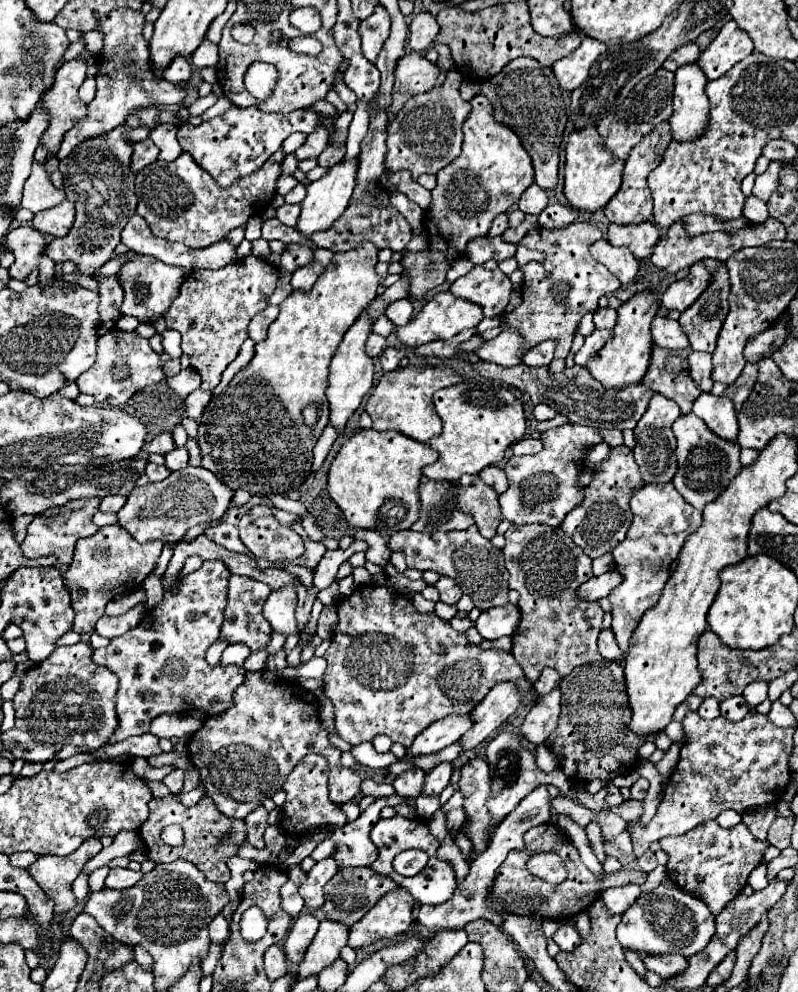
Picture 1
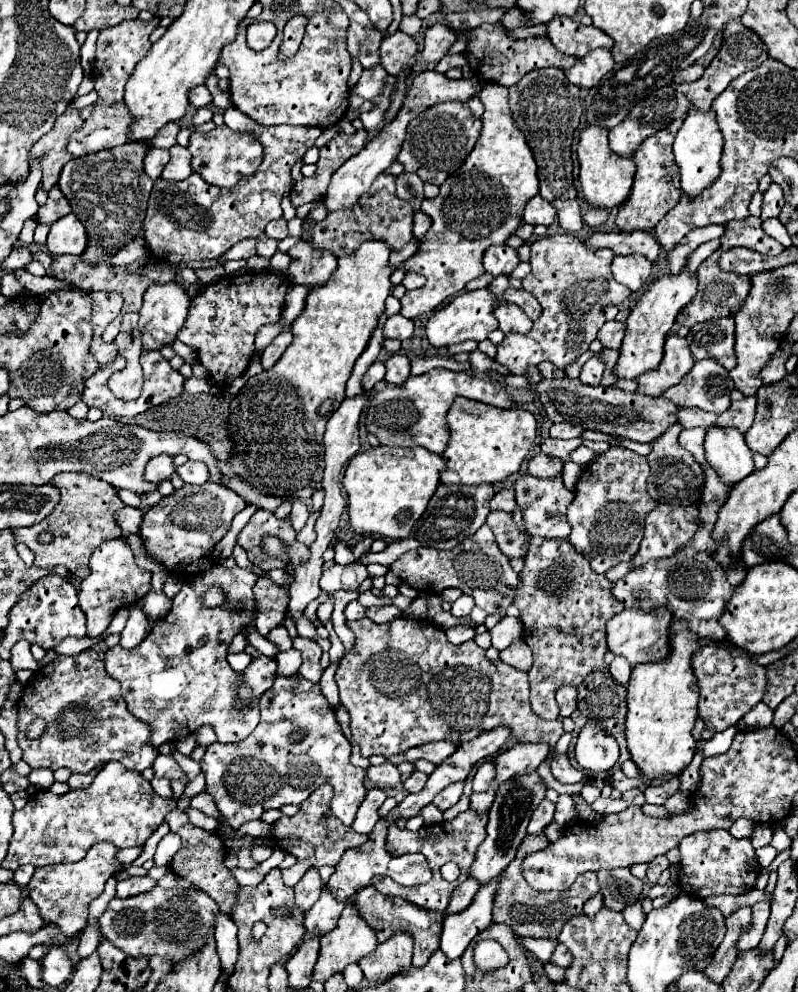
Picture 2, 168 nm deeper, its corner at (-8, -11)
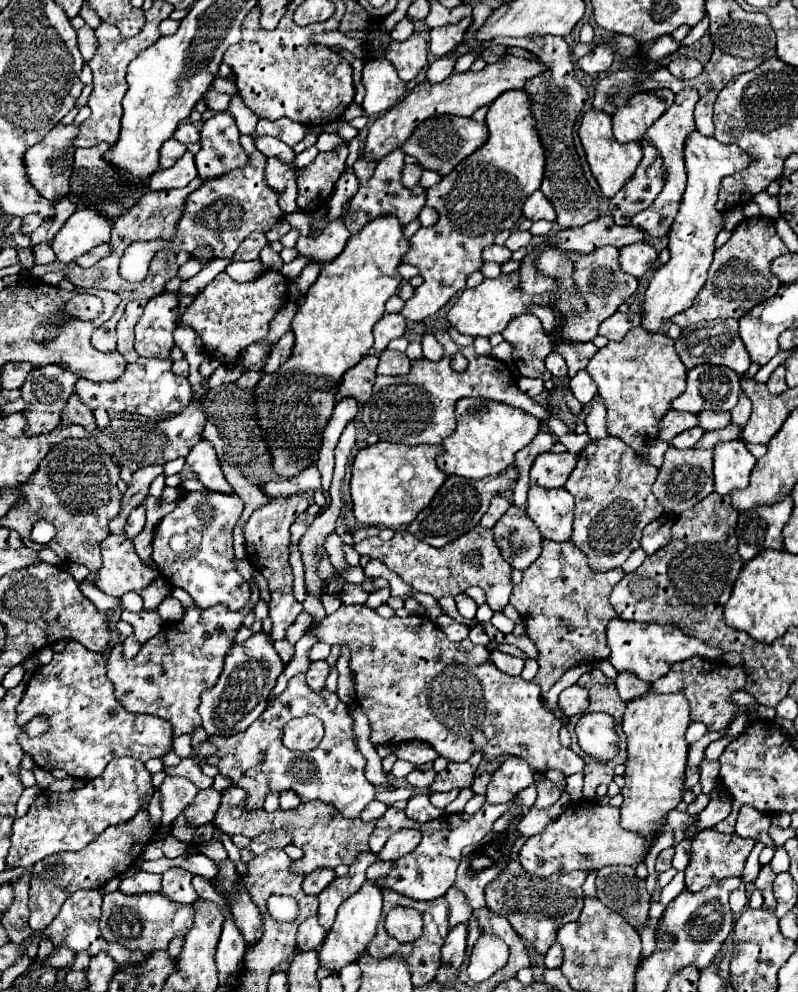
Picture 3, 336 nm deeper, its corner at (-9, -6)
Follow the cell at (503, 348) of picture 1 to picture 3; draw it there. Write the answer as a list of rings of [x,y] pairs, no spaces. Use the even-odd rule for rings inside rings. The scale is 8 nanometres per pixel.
[[[434,327],[432,335],[441,335],[437,340],[444,348],[444,355],[440,361],[418,359],[418,361],[412,361],[412,369],[406,375],[376,377],[374,393],[362,407],[362,421],[368,433],[374,433],[380,437],[380,441],[388,441],[388,443],[404,443],[404,445],[442,443],[456,429],[454,407],[456,407],[456,401],[462,397],[482,397],[482,399],[502,401],[506,405],[524,409],[526,413],[546,423],[550,421],[548,411],[540,403],[526,397],[524,393],[520,395],[514,375],[502,361],[494,357],[476,355],[472,345],[459,347],[452,341],[446,329]],[[457,351],[462,351],[462,355],[470,361],[464,373],[456,373],[450,367],[450,355]]]

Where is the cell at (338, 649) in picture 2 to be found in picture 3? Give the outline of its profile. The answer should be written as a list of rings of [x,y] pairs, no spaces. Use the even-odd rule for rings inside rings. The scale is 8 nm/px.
[[[326,592],[322,595],[321,602],[327,614],[334,613],[342,604],[338,596]]]

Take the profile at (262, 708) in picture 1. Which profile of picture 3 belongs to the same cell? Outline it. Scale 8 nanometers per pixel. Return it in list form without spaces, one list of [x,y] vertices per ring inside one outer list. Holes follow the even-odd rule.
[[[294,675],[290,681],[288,681],[288,687],[286,691],[276,697],[268,709],[262,713],[262,717],[258,717],[244,733],[238,733],[238,735],[232,735],[232,737],[208,737],[210,743],[214,743],[218,747],[218,753],[214,757],[208,759],[210,765],[218,767],[220,769],[220,775],[228,775],[232,779],[232,785],[236,787],[242,787],[248,791],[248,809],[262,809],[264,805],[264,797],[270,793],[270,791],[286,791],[286,789],[292,789],[300,795],[302,801],[312,801],[312,799],[320,799],[320,801],[326,801],[326,803],[332,803],[344,817],[348,819],[356,819],[360,817],[362,809],[374,799],[376,795],[376,789],[374,785],[368,783],[368,779],[364,777],[364,767],[366,767],[366,759],[364,755],[358,751],[356,747],[356,735],[352,731],[352,717],[350,717],[350,709],[348,705],[344,705],[336,693],[330,693],[328,689],[322,689],[322,693],[314,693],[306,681],[304,681],[304,675]],[[302,715],[316,715],[318,719],[324,721],[324,729],[326,729],[326,735],[324,739],[320,741],[318,749],[314,751],[308,751],[308,753],[300,753],[300,751],[290,751],[284,747],[282,743],[282,729],[284,725],[294,719],[294,717],[302,717]]]

